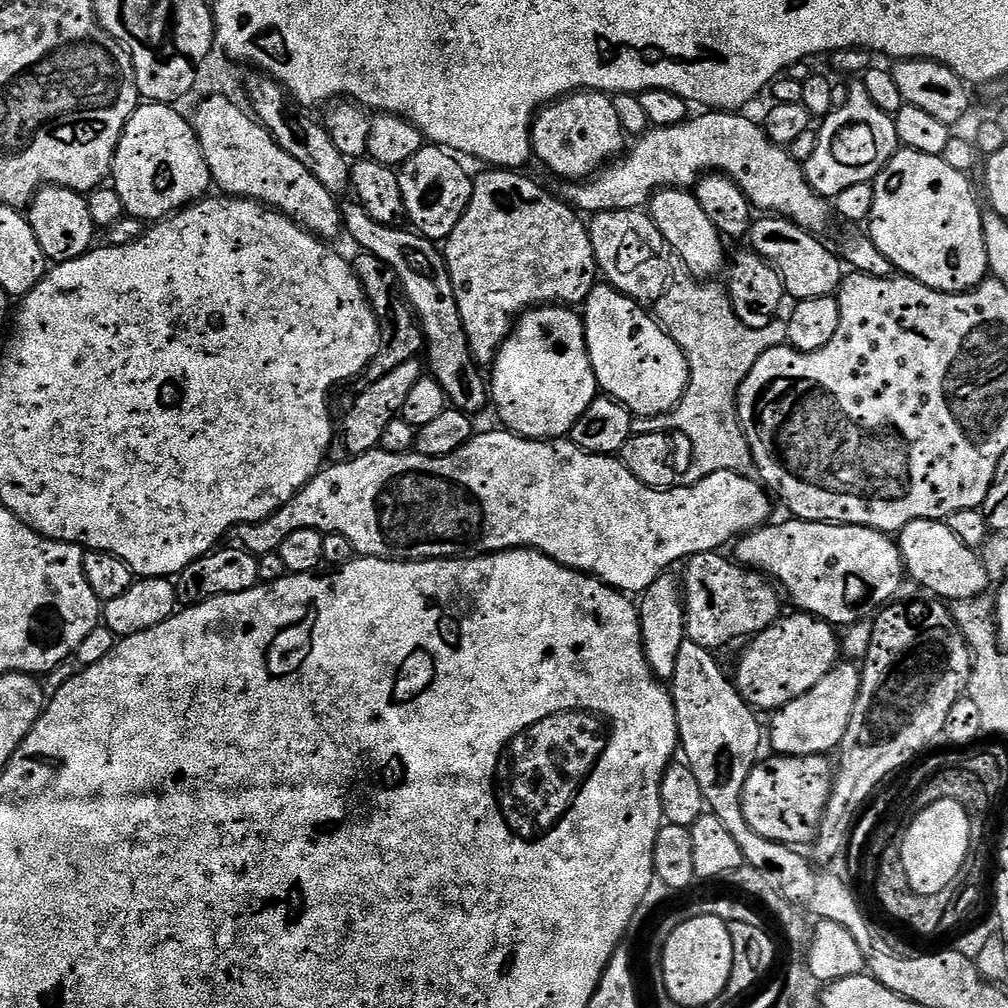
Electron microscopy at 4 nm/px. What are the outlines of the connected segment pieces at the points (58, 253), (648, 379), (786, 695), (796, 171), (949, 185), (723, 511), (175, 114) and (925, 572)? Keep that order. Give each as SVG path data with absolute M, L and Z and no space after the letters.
M45 186L36 193L32 203L26 209L30 226L34 230L34 238L38 238L38 246L42 246L45 261L53 265L70 262L74 258L84 256L93 247L92 239L98 235L98 229L88 209L87 199L81 193L69 188Z
M600 282L592 289L582 305L584 337L588 347L588 357L596 375L596 383L603 395L612 397L622 406L626 406L633 417L664 416L671 413L680 404L684 391L688 389L688 363L686 354L664 331L660 321L650 315L649 309L638 301L616 291L611 283Z
M796 610L793 613L793 616L781 615L766 630L751 637L747 641L748 649L740 656L736 676L734 672L734 683L740 697L761 713L771 714L794 702L794 698L802 698L802 694L814 690L814 686L818 686L818 682L822 682L841 659L840 644L836 641L837 629L833 625L809 616L807 612Z
M704 110L699 114L701 116L693 115L683 124L665 128L649 127L648 131L633 143L636 145L633 146L632 153L630 148L627 155L601 168L595 176L583 182L569 183L566 187L568 189L562 192L563 199L581 214L643 209L659 189L688 190L697 183L698 178L707 173L724 173L741 188L753 209L761 208L759 210L761 213L775 214L793 220L800 228L813 234L823 233L824 219L827 218L828 212L830 216L829 201L813 190L804 176L801 161L794 159L787 147L773 144L757 121L755 124L750 117L740 116L744 114L739 111Z
M909 148L897 151L872 184L874 206L866 232L874 246L890 258L897 273L910 276L939 292L970 292L989 275L982 232L982 204L976 201L971 182L946 161L944 156L922 154Z
M499 431L484 432L481 436L480 433L473 435L472 440L466 442L466 446L442 458L430 458L419 454L403 456L377 450L333 463L333 468L325 467L310 482L306 482L306 486L299 488L294 498L286 502L286 506L270 514L270 518L249 524L236 524L230 533L230 547L234 550L246 550L246 554L259 558L271 552L279 552L282 542L286 542L286 538L290 538L294 530L318 530L325 534L342 534L342 538L350 538L360 556L373 556L379 560L455 560L470 556L486 556L489 552L509 552L511 548L530 548L533 552L541 552L550 559L557 560L562 566L573 568L575 572L587 572L618 592L642 594L659 576L665 575L671 569L668 568L671 564L679 565L703 552L720 552L723 544L731 545L737 538L765 527L773 519L774 500L767 487L759 479L743 476L734 470L718 470L698 482L685 483L675 488L647 488L642 482L638 482L638 478L634 478L634 474L630 474L630 470L626 470L624 463L616 456L599 456L584 452L568 438L530 440L527 436L518 436L514 432Z
M144 102L126 122L112 159L110 184L116 189L118 198L122 198L122 206L129 217L145 222L159 222L173 212L205 199L209 195L208 188L213 187L210 166L206 166L193 121L189 117L187 120L178 109L171 104Z
M931 520L910 522L898 534L898 543L900 545L900 556L904 560L905 573L911 579L913 576L922 587L929 588L933 592L929 593L941 601L957 602L980 598L985 595L983 592L990 586L987 568L978 555L977 549L966 546L966 542L962 542L962 538L958 538L958 534L954 534L954 530L950 530L947 523L933 522Z

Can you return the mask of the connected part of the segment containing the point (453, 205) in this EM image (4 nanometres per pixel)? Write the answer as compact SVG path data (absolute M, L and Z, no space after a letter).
M426 146L398 169L408 224L427 240L447 240L470 202L473 177L468 176L467 170L459 162L453 153L439 146Z

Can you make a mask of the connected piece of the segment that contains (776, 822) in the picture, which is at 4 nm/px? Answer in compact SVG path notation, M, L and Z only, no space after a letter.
M773 755L771 759L757 763L742 790L742 806L750 830L776 844L804 846L800 844L815 841L832 794L834 768L828 765L829 757Z

